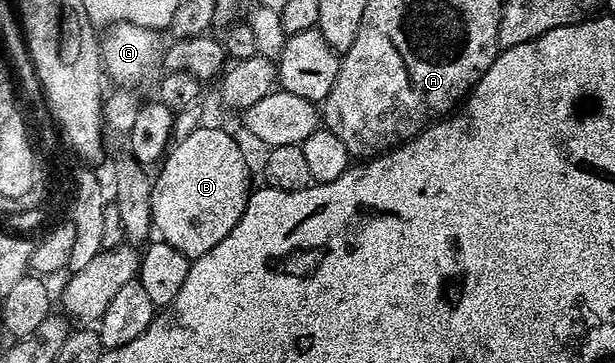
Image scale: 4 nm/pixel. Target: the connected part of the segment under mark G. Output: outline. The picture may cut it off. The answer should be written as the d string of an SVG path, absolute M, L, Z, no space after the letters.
M114 24L107 29L102 40L104 71L107 79L116 84L140 84L144 76L148 76L164 60L164 68L173 72L189 72L202 82L215 81L225 71L226 53L224 45L212 34L190 37L188 40L171 41L164 52L164 44L160 41L161 33L154 28L142 28L133 24Z

